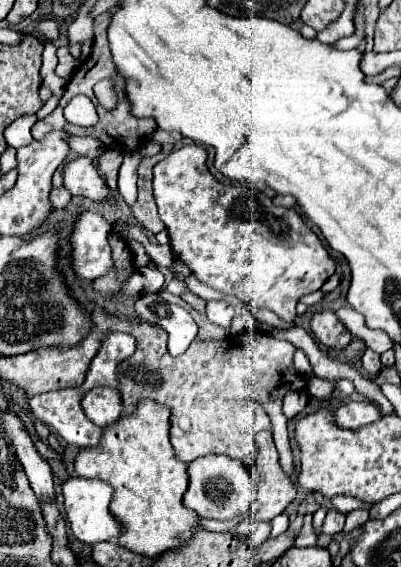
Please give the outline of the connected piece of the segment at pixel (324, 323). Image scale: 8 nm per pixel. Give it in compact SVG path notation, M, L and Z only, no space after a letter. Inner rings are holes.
M332 310L316 312L310 320L310 328L314 332L314 338L322 342L326 348L344 348L352 340L348 328L336 318Z

